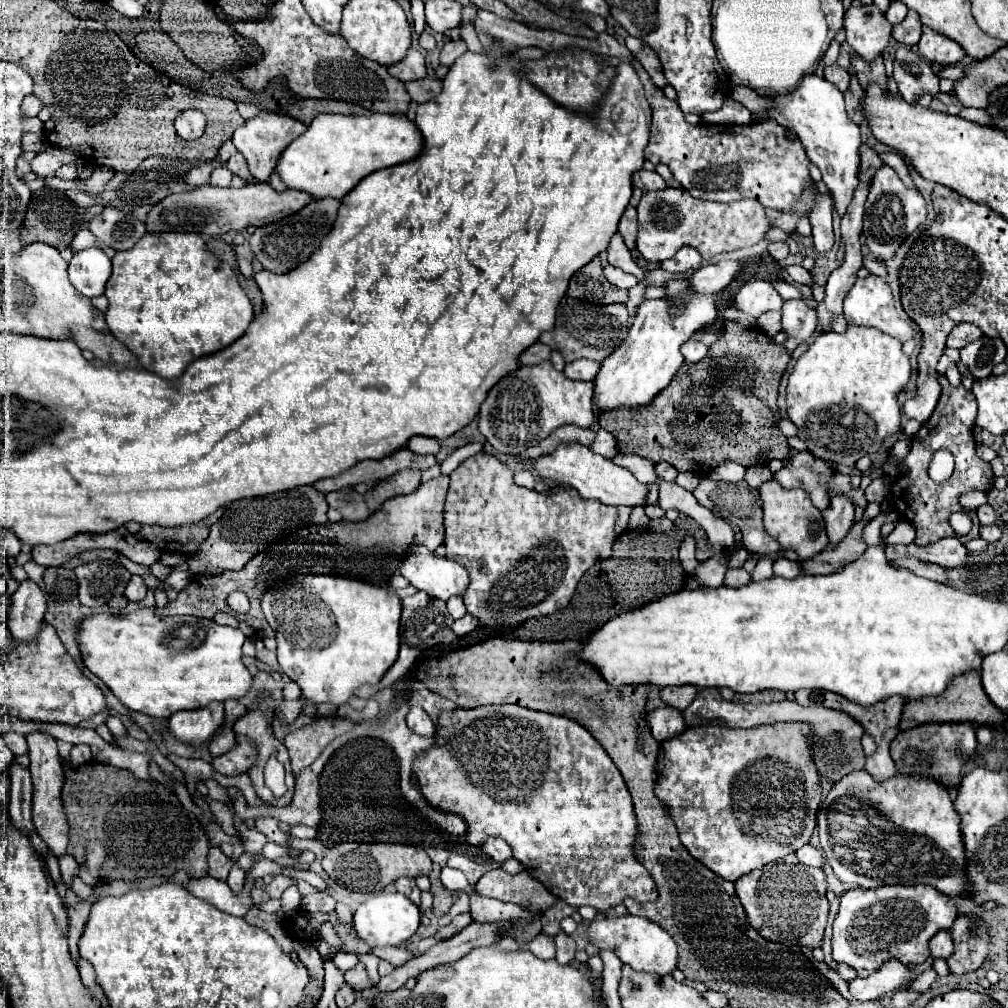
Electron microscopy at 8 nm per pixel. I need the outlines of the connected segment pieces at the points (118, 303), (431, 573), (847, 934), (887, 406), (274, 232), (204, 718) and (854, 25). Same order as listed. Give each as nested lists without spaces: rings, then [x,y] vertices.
[[[168,232],[168,234],[144,234],[142,240],[138,240],[138,244],[132,248],[132,250],[124,250],[124,252],[118,252],[114,258],[112,258],[112,276],[106,284],[106,298],[110,302],[108,310],[106,310],[106,324],[108,324],[108,330],[122,342],[126,344],[142,362],[142,366],[148,370],[148,372],[154,372],[162,378],[178,378],[184,374],[184,370],[198,358],[202,356],[208,356],[208,354],[214,354],[218,350],[224,350],[226,346],[230,346],[232,342],[236,342],[240,336],[244,336],[244,332],[248,330],[252,318],[254,318],[254,312],[252,312],[252,304],[248,300],[248,296],[244,294],[244,290],[240,288],[238,280],[236,280],[236,274],[234,270],[218,260],[204,244],[204,240],[198,236],[198,234],[180,234],[180,232]]]
[[[422,546],[408,552],[400,566],[400,574],[412,586],[438,600],[462,596],[468,588],[468,572],[460,564],[448,558],[438,558]]]
[[[918,884],[918,886],[880,886],[874,890],[866,888],[852,888],[840,898],[840,912],[834,918],[834,936],[832,936],[832,946],[834,946],[834,960],[836,962],[846,962],[848,966],[858,970],[858,976],[868,976],[870,972],[878,970],[880,964],[892,956],[900,958],[902,964],[922,964],[928,956],[928,940],[938,932],[938,930],[948,930],[952,922],[958,916],[958,908],[952,902],[950,896],[938,892],[936,888],[928,884]]]
[[[848,326],[844,334],[824,332],[798,358],[788,378],[788,416],[798,426],[798,436],[806,442],[810,452],[834,464],[852,466],[858,458],[876,452],[888,434],[900,430],[896,398],[906,388],[910,372],[910,356],[902,352],[902,342],[876,328]]]
[[[322,198],[322,200],[308,202],[300,212],[258,228],[250,236],[252,252],[258,256],[262,266],[274,274],[286,274],[294,270],[318,250],[322,238],[332,230],[338,208],[340,208],[340,200],[334,200],[334,198]]]
[[[210,704],[198,710],[182,710],[170,716],[168,732],[194,748],[202,748],[224,722],[224,704]]]
[[[852,6],[844,16],[846,42],[852,52],[862,56],[864,62],[872,62],[884,52],[892,38],[892,24],[874,6]]]

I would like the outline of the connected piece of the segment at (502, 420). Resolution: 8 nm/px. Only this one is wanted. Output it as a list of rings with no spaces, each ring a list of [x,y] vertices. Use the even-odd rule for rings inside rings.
[[[548,360],[536,366],[524,366],[510,372],[490,388],[478,412],[478,428],[496,452],[518,456],[540,444],[540,440],[564,424],[590,428],[594,424],[594,414],[590,408],[592,394],[592,382],[568,380],[562,372],[554,370]]]

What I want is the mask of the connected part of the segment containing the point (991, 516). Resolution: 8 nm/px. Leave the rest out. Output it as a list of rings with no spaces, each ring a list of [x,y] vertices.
[[[984,504],[978,507],[976,511],[981,525],[995,524],[997,515],[990,505]]]

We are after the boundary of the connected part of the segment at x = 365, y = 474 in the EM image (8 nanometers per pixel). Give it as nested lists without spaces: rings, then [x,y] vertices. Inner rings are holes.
[[[402,448],[382,460],[364,460],[360,464],[356,464],[354,468],[350,468],[348,472],[336,476],[336,478],[326,478],[326,480],[318,480],[314,486],[316,490],[328,494],[332,490],[340,490],[344,486],[356,486],[360,482],[368,482],[368,480],[384,480],[394,476],[400,470],[406,468],[414,468],[414,470],[426,470],[432,468],[436,464],[436,458],[432,454],[420,456],[410,452],[408,448]]]

